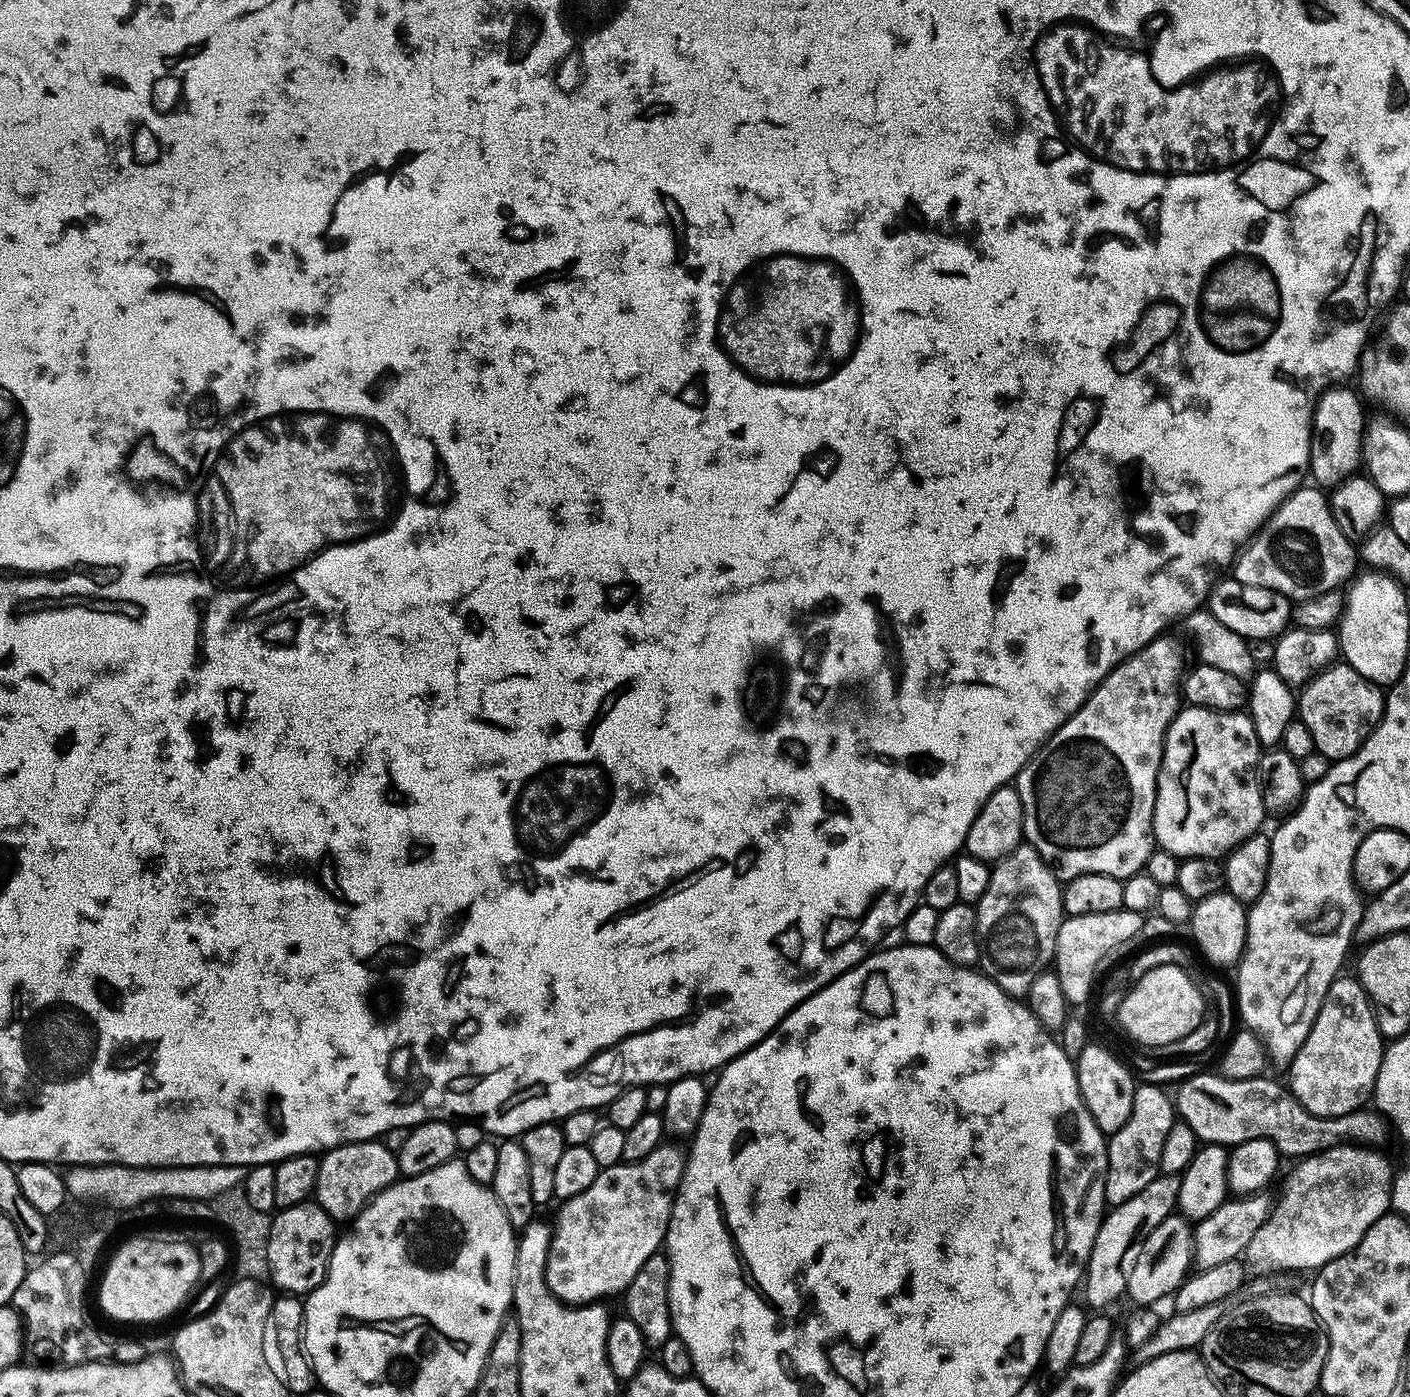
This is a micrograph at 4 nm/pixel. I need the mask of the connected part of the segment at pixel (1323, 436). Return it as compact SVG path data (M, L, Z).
M1333 386L1323 392L1316 401L1316 414L1312 417L1312 449L1308 467L1311 479L1316 479L1313 481L1324 490L1331 490L1357 475L1364 459L1366 419L1364 408L1360 405L1361 397L1344 387L1348 386Z

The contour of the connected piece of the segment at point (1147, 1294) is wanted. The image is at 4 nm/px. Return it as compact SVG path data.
M1173 1214L1166 1218L1166 1222L1160 1223L1160 1225L1155 1228L1155 1230L1150 1230L1150 1234L1148 1237L1144 1239L1142 1242L1142 1246L1138 1250L1138 1258L1134 1258L1134 1270L1130 1270L1130 1278L1128 1279L1128 1290L1126 1293L1127 1299L1132 1299L1131 1302L1133 1305L1136 1306L1156 1306L1159 1305L1159 1300L1164 1300L1173 1295L1175 1293L1176 1289L1180 1287L1181 1284L1184 1283L1185 1280L1188 1279L1190 1275L1190 1269L1193 1267L1194 1261L1192 1259L1192 1233L1194 1231L1193 1225L1189 1223L1189 1221L1185 1220L1183 1216L1179 1214Z

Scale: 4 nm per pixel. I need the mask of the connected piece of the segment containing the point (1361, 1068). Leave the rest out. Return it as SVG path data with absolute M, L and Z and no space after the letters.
M1341 974L1326 990L1322 1010L1310 1026L1306 1042L1298 1050L1286 1069L1287 1087L1296 1100L1322 1118L1334 1118L1342 1114L1357 1112L1369 1103L1376 1091L1378 1066L1382 1066L1385 1037L1380 1035L1376 1025L1376 1013L1364 993L1359 979L1352 980L1347 974Z

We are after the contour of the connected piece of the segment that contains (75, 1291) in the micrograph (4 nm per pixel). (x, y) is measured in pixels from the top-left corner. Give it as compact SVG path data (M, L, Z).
M56 1250L53 1256L45 1255L36 1265L29 1267L24 1273L22 1282L18 1282L18 1290L14 1290L11 1307L20 1314L24 1321L24 1342L29 1353L37 1356L37 1361L51 1362L56 1366L69 1364L92 1364L95 1360L129 1364L138 1362L146 1354L146 1348L140 1340L119 1340L108 1332L103 1332L94 1321L88 1317L88 1304L84 1295L88 1292L89 1273L84 1271L81 1263L72 1250Z

